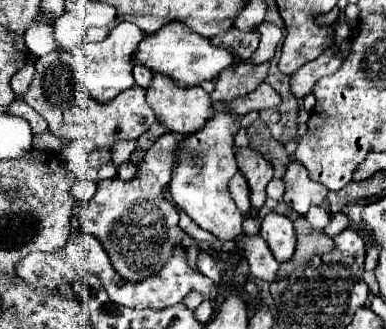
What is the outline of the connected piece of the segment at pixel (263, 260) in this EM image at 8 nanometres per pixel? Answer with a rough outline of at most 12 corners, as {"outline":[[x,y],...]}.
{"outline":[[260,236],[242,240],[242,256],[250,274],[264,282],[276,282],[280,264]]}

